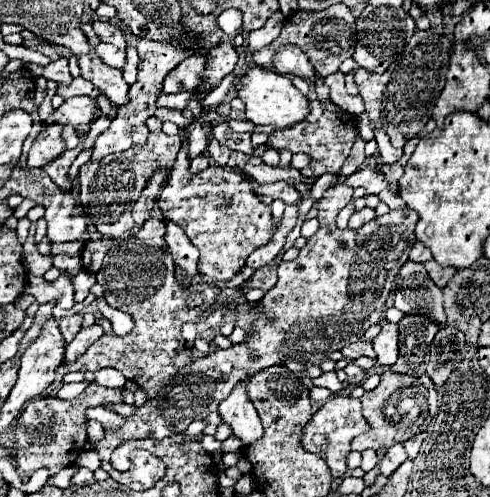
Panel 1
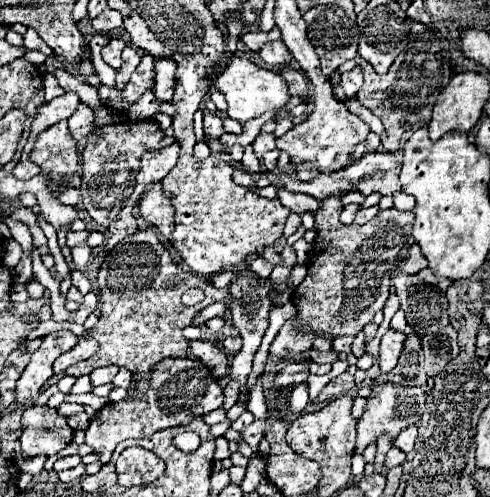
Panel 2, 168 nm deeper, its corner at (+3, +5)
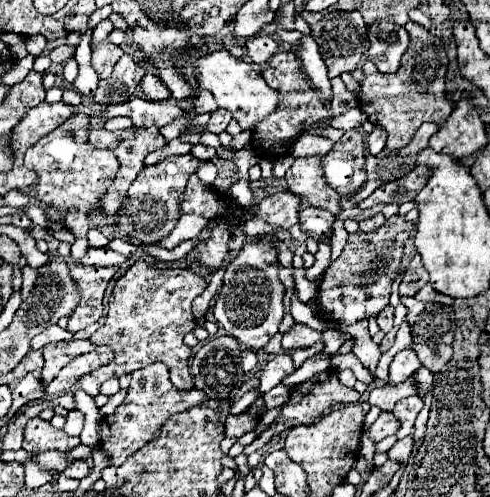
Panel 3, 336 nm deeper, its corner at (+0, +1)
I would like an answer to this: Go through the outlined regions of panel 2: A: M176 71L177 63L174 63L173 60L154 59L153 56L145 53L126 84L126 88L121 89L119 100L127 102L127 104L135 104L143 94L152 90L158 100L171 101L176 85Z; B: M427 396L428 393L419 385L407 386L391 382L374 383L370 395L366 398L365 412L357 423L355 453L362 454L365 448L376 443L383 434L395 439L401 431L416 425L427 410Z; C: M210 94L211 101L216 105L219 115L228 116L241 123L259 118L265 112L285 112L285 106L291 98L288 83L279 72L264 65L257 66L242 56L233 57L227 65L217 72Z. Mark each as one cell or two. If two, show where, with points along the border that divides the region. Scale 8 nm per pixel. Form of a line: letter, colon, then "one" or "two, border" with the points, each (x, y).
A: two, border (156, 59), (153, 72), (153, 90)
B: one
C: two, border (213, 89), (218, 89), (225, 96), (227, 104), (226, 115)

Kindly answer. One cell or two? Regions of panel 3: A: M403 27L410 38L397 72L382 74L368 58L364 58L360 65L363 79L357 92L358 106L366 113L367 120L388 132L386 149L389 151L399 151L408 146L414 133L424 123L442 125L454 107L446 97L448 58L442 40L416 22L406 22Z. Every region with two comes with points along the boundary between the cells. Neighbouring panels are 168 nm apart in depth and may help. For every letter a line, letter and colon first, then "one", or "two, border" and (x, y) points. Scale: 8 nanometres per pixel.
A: one

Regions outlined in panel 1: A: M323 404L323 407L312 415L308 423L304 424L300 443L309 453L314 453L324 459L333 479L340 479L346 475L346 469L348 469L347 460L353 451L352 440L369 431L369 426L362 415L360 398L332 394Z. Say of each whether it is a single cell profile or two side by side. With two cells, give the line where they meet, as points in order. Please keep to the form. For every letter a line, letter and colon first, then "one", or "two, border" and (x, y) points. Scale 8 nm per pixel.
A: one

